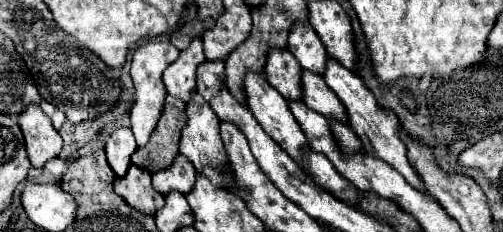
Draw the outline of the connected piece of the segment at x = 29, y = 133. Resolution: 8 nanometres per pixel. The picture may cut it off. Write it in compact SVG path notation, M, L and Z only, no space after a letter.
M28 106L18 118L26 140L26 152L34 168L44 168L44 164L56 158L62 150L62 138L54 130L50 118L40 110L40 106Z

